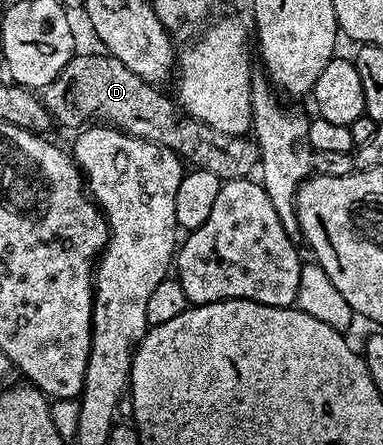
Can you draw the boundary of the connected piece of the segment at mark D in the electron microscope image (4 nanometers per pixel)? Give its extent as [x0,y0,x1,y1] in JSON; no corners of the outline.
[41,52,260,182]

